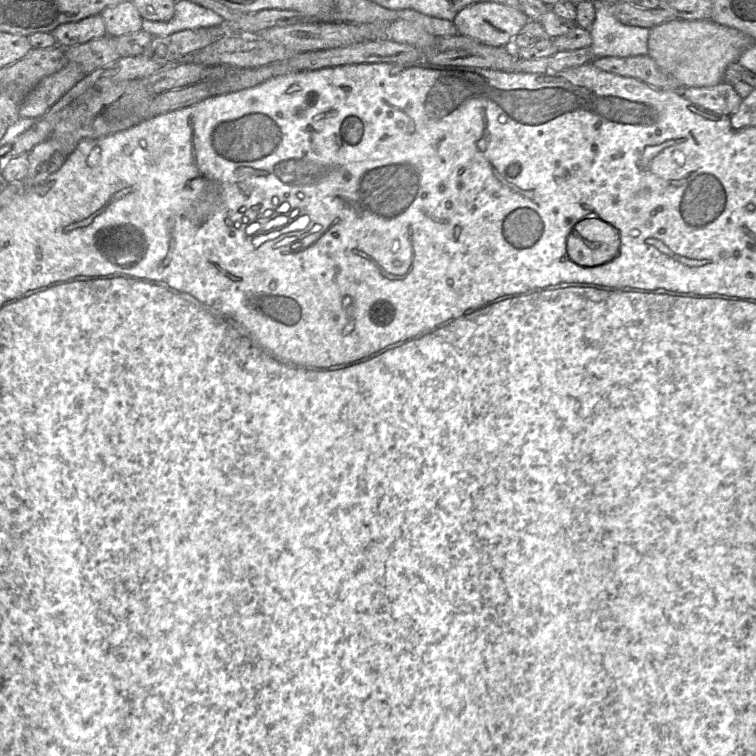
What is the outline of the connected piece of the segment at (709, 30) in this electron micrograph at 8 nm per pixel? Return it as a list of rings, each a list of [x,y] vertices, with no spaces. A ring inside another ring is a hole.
[[[675,19],[650,29],[648,55],[684,87],[709,87],[724,82],[727,66],[754,42],[741,31],[712,20]]]

